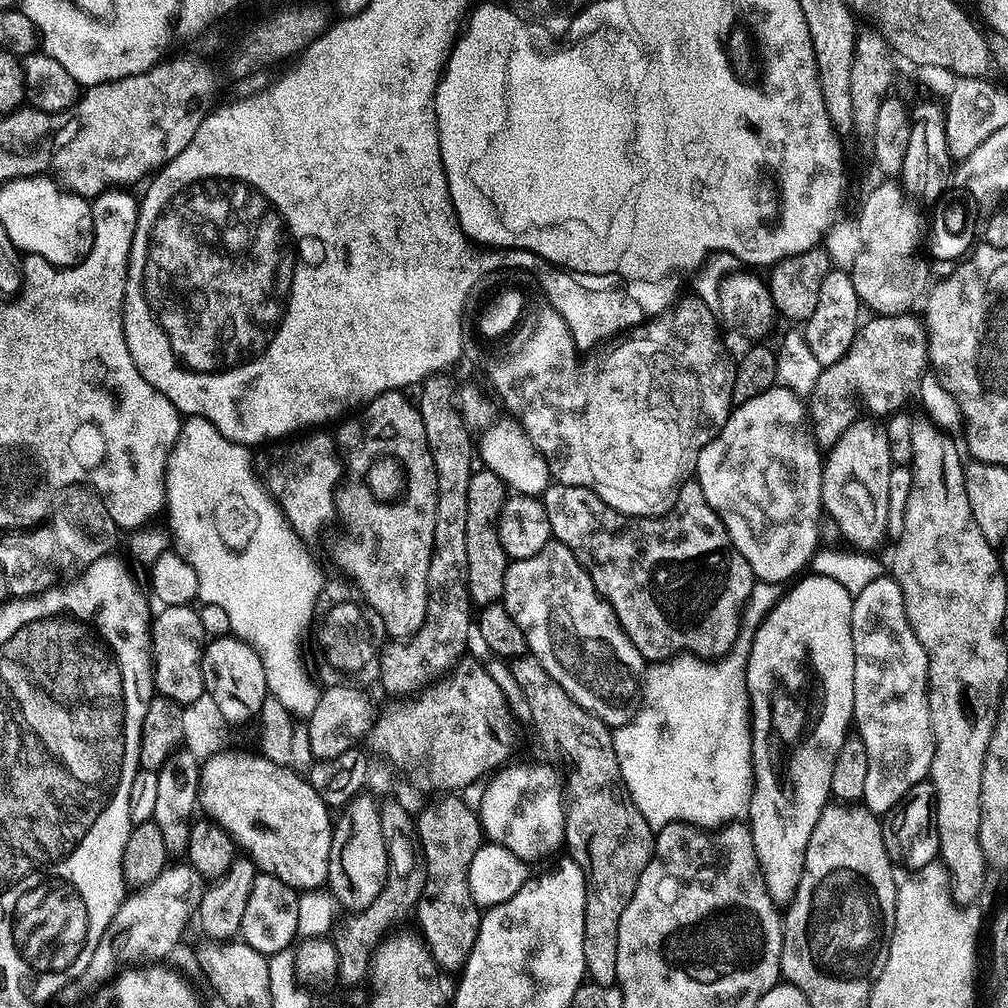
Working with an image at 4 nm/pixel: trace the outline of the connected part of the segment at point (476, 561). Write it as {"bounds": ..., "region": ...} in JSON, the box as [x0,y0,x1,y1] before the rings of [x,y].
{"bounds":[466,468,510,605],"region":[[[489,468],[473,471],[466,490],[466,587],[473,605],[495,604],[501,599],[504,588],[504,571],[510,557],[502,550],[496,534],[496,519],[506,499],[506,485]]]}

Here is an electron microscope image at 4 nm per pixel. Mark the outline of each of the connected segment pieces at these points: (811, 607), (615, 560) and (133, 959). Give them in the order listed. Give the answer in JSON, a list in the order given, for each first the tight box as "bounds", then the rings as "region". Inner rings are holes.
[{"bounds":[746,574,854,906],"region":[[[808,574],[805,580],[799,580],[789,592],[787,589],[781,595],[775,606],[764,615],[764,621],[756,627],[746,666],[754,781],[747,819],[766,890],[778,906],[791,904],[798,882],[802,882],[804,851],[832,790],[832,757],[847,733],[846,724],[853,723],[854,710],[854,596],[832,578]]]},{"bounds":[542,478,754,661],"region":[[[695,478],[683,481],[675,489],[674,499],[671,501],[670,507],[659,516],[627,516],[618,510],[614,510],[597,492],[592,492],[589,488],[582,486],[564,485],[559,482],[549,483],[548,489],[542,493],[542,503],[546,510],[546,518],[552,527],[555,543],[565,544],[574,554],[574,558],[578,558],[578,562],[588,571],[598,594],[614,610],[614,614],[630,638],[630,642],[634,642],[634,646],[640,651],[640,655],[644,657],[645,661],[665,660],[675,654],[718,658],[732,647],[742,619],[742,607],[752,593],[754,577],[746,558],[742,558],[742,554],[738,554],[738,550],[732,545],[732,540],[728,537],[723,522],[718,518],[715,510],[706,502],[706,494],[702,494],[702,486]]]},{"bounds":[78,862,205,990],"region":[[[176,862],[165,867],[164,872],[158,874],[158,878],[154,878],[154,882],[150,882],[145,888],[137,888],[128,894],[132,896],[125,895],[118,910],[112,913],[110,926],[104,928],[102,938],[94,946],[94,954],[81,971],[78,984],[96,990],[105,982],[115,980],[127,969],[152,966],[163,961],[160,959],[170,955],[172,951],[173,955],[181,943],[180,935],[183,934],[188,919],[191,916],[193,919],[193,906],[199,905],[205,887],[205,879],[189,863]]]}]

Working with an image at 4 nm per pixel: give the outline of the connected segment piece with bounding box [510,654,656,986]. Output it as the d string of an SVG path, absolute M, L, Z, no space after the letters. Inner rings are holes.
M530 654L511 661L518 687L530 706L528 720L540 744L552 756L568 764L566 772L565 833L588 832L586 910L584 911L584 970L593 984L613 986L618 974L618 922L638 886L642 870L652 860L654 829L628 796L614 754L613 729L594 714L582 710Z

